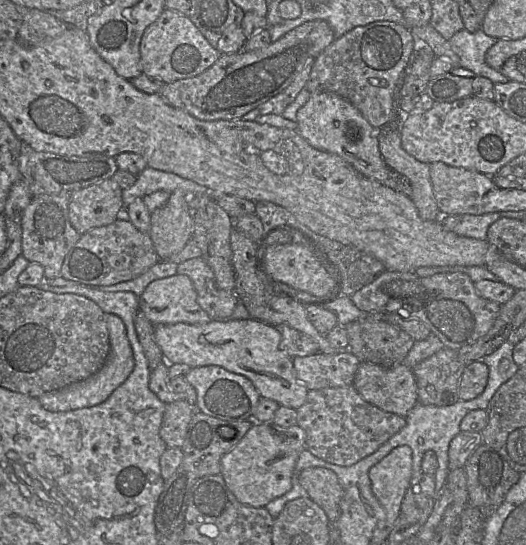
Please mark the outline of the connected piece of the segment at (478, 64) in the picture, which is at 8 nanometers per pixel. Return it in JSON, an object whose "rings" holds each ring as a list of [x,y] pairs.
{"rings":[[[466,29],[456,32],[448,43],[453,52],[459,57],[459,66],[476,76],[488,78],[494,84],[506,83],[509,79],[490,67],[485,61],[487,50],[495,44],[497,39],[486,35],[482,29],[470,33]]]}

